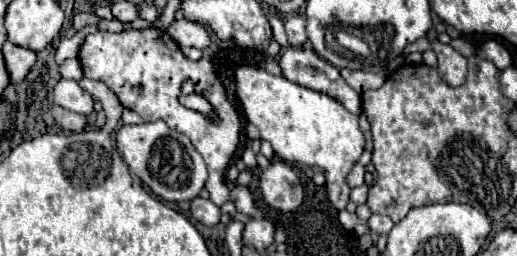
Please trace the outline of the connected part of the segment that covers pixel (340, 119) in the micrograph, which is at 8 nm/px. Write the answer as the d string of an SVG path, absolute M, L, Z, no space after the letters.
M239 66L235 72L235 86L247 120L259 128L261 138L273 146L275 154L289 164L323 170L331 204L337 210L345 210L351 190L345 176L359 160L365 144L357 116L347 112L337 100L289 82L283 76L271 76L258 66Z

